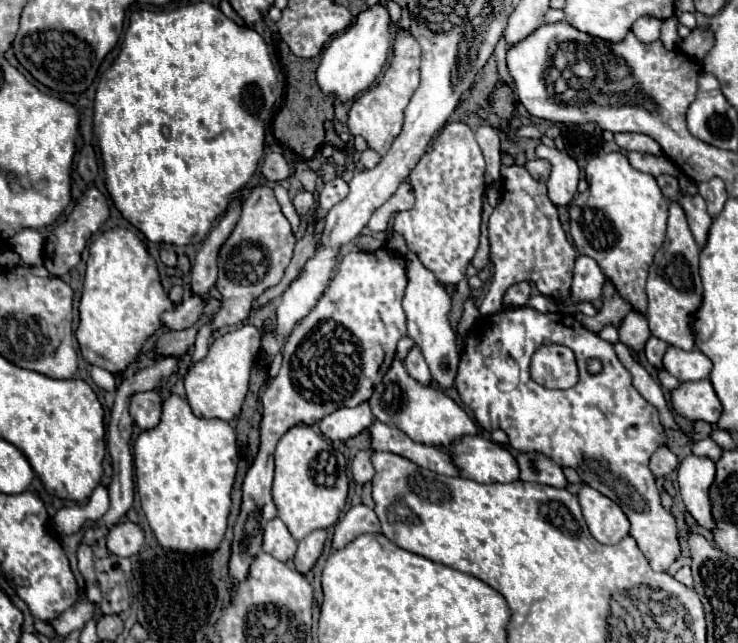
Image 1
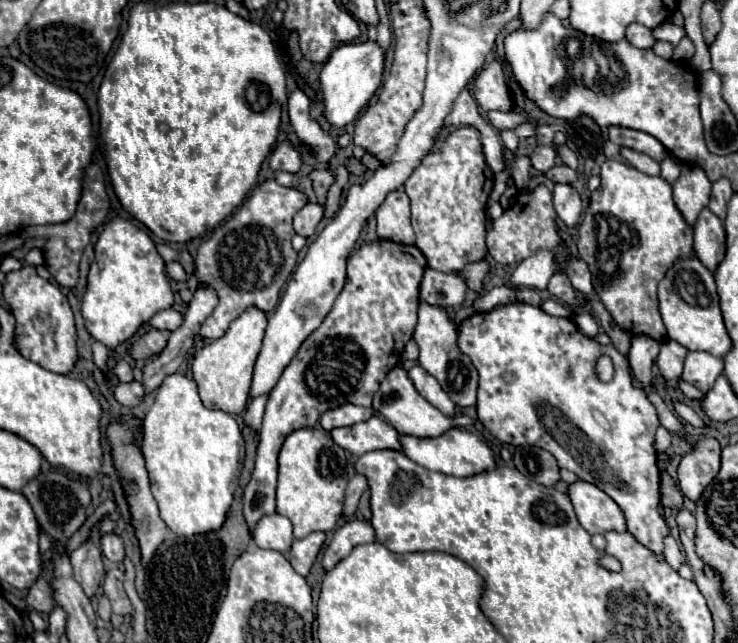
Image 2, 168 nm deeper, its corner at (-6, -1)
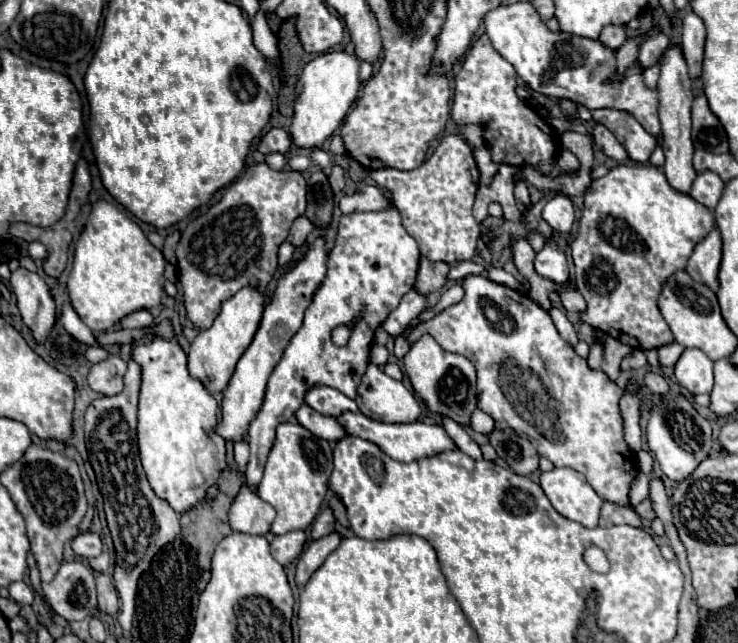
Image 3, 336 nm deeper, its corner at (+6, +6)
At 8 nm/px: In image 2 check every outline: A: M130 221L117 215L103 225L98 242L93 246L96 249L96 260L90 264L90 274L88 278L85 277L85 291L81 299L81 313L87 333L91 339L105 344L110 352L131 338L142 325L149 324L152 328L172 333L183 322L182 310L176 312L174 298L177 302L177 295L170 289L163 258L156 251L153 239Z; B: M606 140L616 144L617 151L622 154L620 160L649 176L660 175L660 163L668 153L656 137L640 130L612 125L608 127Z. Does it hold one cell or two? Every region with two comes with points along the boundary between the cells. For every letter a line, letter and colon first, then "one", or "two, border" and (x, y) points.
A: two, border (174, 306), (159, 310), (147, 323)
B: two, border (617, 148), (619, 146), (630, 147), (645, 153), (659, 163)

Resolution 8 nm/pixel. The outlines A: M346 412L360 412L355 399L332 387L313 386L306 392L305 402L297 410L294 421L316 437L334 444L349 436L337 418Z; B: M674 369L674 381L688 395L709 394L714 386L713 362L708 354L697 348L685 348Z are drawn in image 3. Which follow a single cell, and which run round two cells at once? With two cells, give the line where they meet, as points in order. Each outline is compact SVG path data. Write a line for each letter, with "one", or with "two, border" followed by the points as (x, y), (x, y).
A: two, border (305, 401), (321, 414), (336, 418)
B: one

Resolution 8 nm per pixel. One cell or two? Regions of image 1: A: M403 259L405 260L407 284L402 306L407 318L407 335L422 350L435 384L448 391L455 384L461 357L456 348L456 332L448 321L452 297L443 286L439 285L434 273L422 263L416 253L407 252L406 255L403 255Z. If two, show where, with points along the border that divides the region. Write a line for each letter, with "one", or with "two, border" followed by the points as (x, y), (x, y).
A: one

